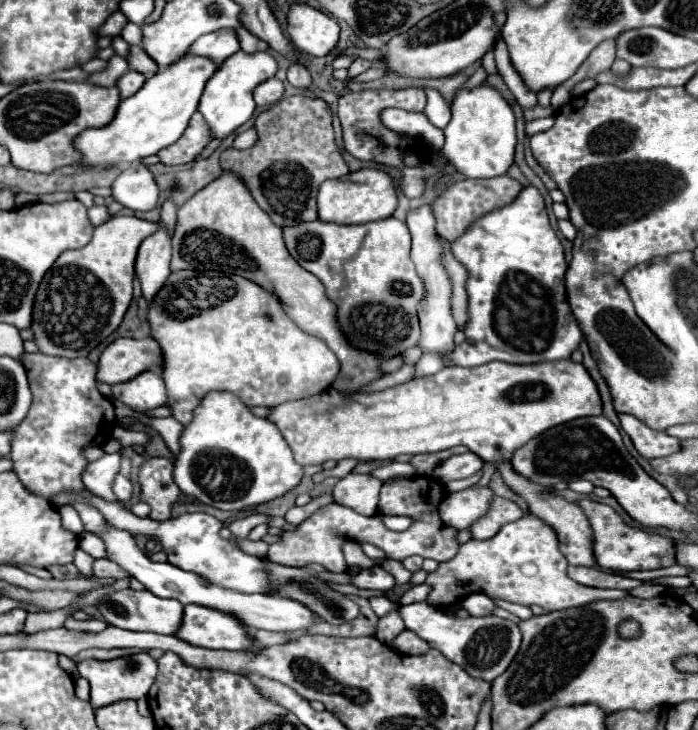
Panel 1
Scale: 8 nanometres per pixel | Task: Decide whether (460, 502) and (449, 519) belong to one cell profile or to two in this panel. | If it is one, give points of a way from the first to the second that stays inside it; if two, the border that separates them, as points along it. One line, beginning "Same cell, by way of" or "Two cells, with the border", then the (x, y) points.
Same cell, by way of (454, 512)

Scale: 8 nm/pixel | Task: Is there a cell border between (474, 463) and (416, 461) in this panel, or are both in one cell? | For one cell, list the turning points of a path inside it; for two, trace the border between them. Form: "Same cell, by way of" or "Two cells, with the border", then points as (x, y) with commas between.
Two cells, with the border (431, 478), (434, 469), (442, 461), (445, 461), (450, 457), (459, 454), (464, 454), (467, 452)

